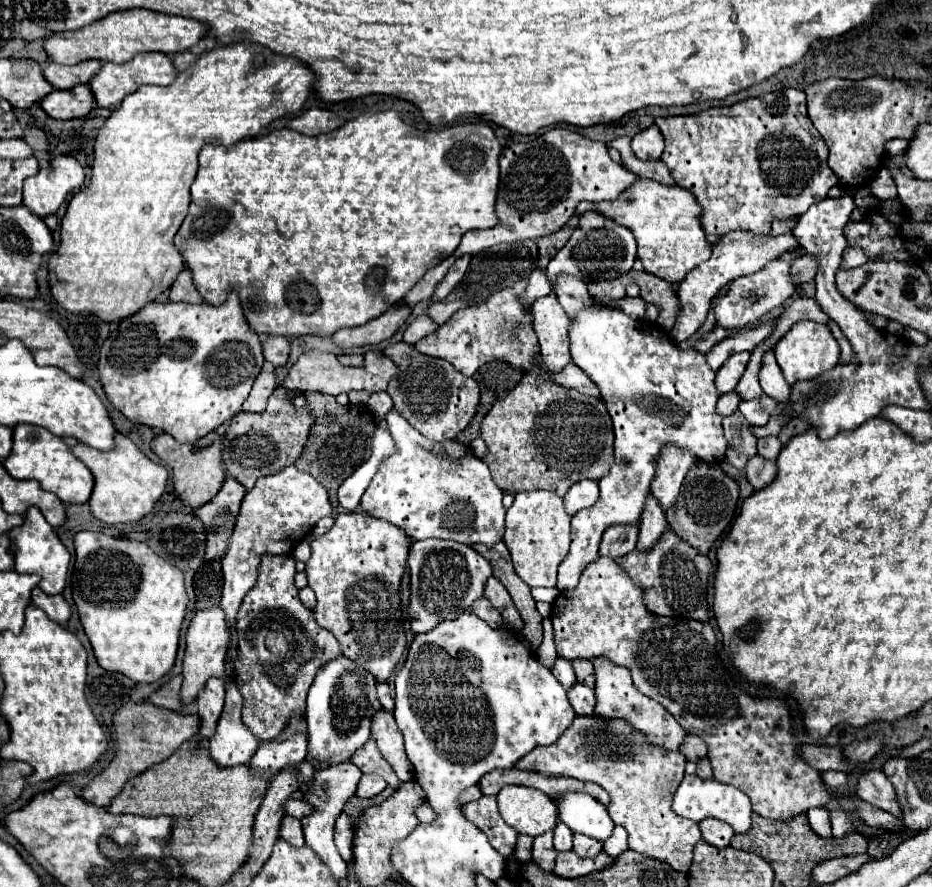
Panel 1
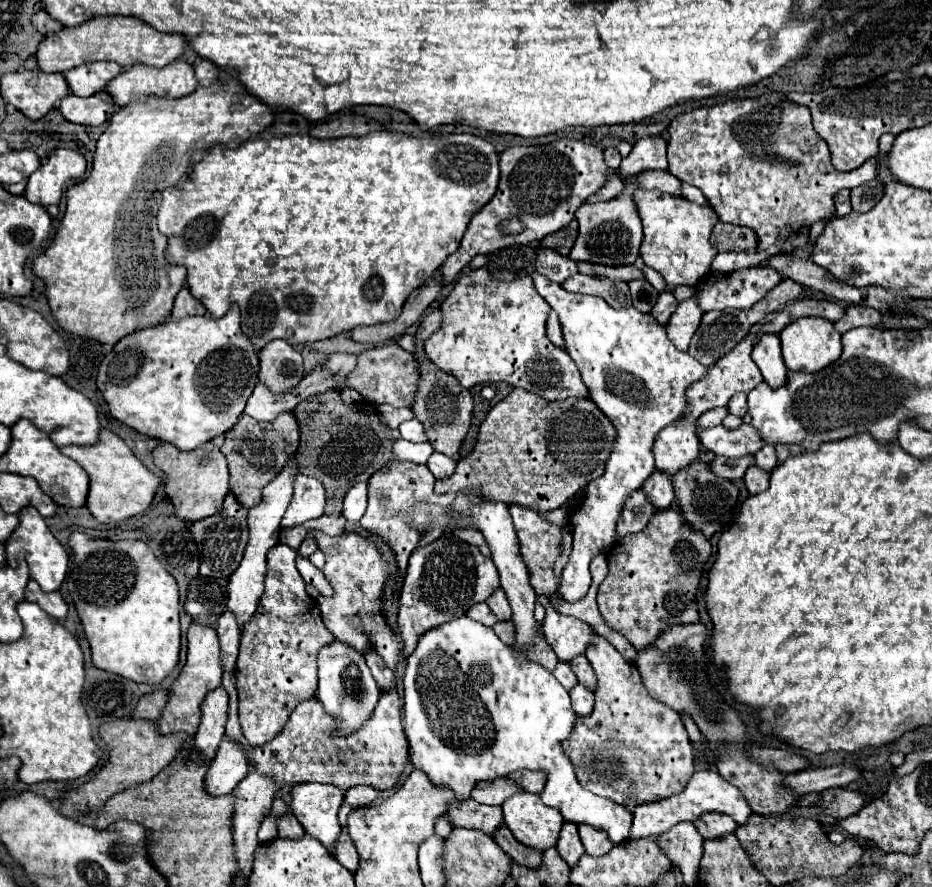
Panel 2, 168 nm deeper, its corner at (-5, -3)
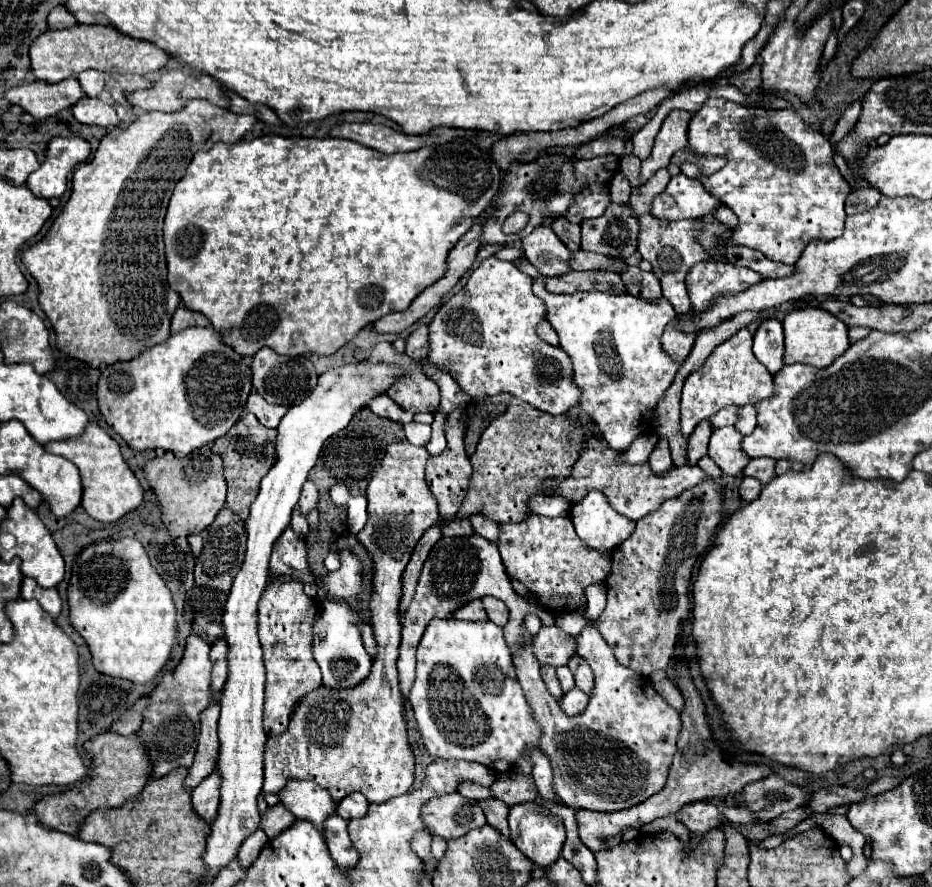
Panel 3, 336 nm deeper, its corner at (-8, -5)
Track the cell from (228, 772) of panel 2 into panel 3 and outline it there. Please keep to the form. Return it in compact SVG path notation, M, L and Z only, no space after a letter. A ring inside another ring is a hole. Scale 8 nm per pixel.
M214 770L204 782L200 782L192 792L192 806L194 812L202 820L214 820L220 804L220 776L218 770Z

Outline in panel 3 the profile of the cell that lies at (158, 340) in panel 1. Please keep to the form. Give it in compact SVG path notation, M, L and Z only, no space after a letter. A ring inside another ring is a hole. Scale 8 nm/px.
M186 328L182 332L170 334L168 342L146 350L130 362L118 362L106 366L98 380L98 408L106 424L112 426L124 442L138 450L156 450L162 448L172 452L176 458L188 456L192 450L198 450L220 436L224 436L242 416L246 398L252 390L250 376L252 358L236 354L222 342L222 336L214 328Z

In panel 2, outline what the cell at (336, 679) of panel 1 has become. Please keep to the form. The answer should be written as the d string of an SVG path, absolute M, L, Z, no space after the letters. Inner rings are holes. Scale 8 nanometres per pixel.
M335 640L329 646L321 648L317 664L319 664L317 700L321 702L325 714L337 722L339 736L349 736L357 732L369 720L381 696L381 690L377 688L377 682L365 664L365 658L357 650Z

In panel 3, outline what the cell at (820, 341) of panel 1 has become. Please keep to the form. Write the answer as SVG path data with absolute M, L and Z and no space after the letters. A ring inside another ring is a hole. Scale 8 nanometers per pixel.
M804 306L804 308L792 310L784 318L782 324L784 324L784 336L786 336L784 364L802 362L802 364L810 364L816 368L828 368L830 362L842 356L846 348L850 346L848 328L844 326L844 322L840 322L834 314L818 306Z

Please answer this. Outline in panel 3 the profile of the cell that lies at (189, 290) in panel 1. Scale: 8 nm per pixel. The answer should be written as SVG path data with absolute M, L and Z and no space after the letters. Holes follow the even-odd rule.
M180 306L172 316L172 332L180 332L190 326L210 326L210 320L204 314L200 316L198 312L192 312L192 310Z

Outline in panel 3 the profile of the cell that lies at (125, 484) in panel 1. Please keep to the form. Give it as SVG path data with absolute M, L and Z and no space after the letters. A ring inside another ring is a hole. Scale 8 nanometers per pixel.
M88 422L84 432L78 438L48 442L48 444L44 444L44 450L48 450L50 454L64 456L72 464L76 464L76 468L80 470L80 476L82 476L82 508L94 520L116 522L124 514L128 514L130 510L136 510L142 504L144 492L142 492L136 476L124 462L118 442L114 438L110 438L108 432L104 428L100 428L98 424Z

